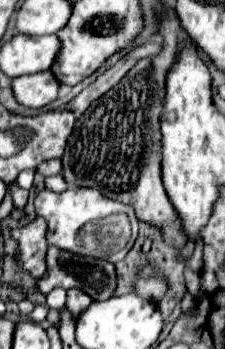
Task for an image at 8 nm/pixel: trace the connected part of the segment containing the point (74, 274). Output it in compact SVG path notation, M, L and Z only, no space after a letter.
M48 248L46 262L48 262L48 272L38 280L38 288L44 294L48 294L52 288L78 288L96 302L96 300L108 300L116 292L118 278L116 278L116 266L112 262L98 260L98 258L80 260L76 254L70 254L58 248Z

